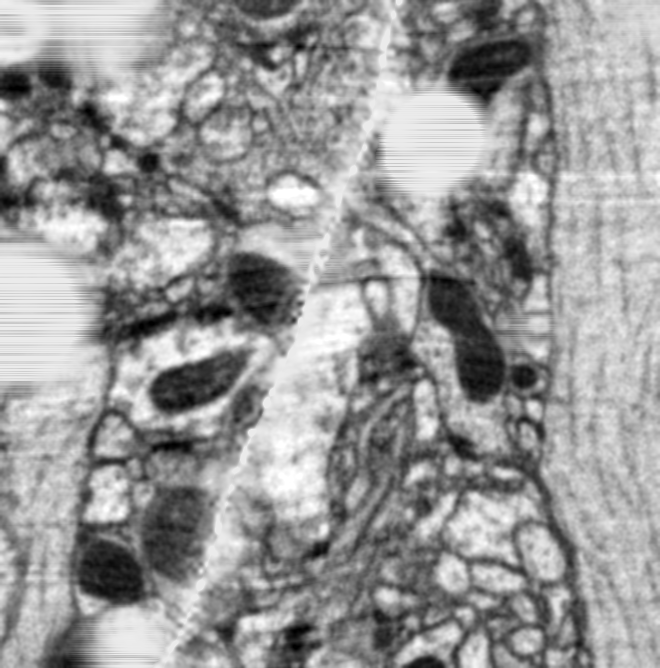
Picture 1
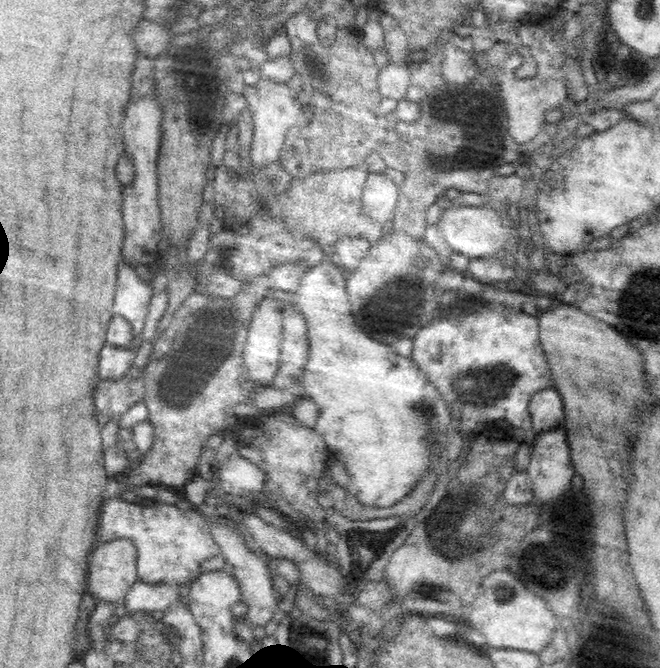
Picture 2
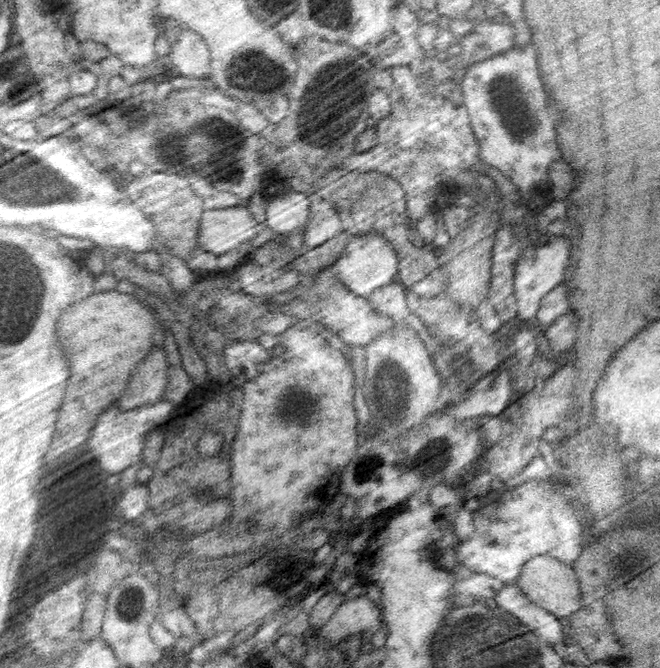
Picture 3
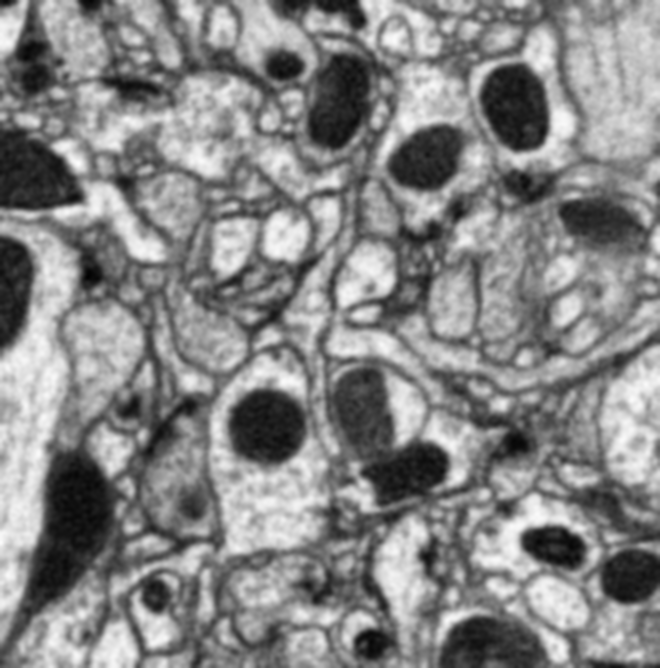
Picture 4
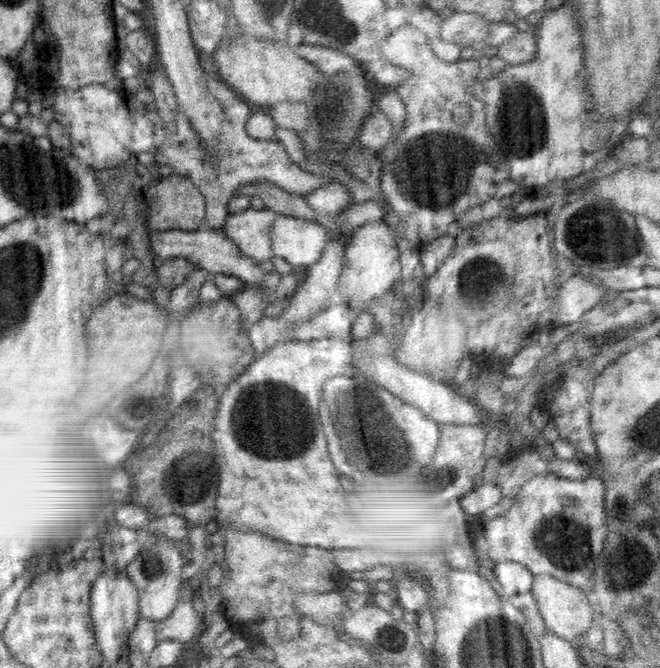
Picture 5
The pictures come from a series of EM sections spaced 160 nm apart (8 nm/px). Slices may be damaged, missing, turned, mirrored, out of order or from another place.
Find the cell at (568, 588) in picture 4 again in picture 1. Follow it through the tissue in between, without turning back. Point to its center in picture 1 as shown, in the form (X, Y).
(541, 552)

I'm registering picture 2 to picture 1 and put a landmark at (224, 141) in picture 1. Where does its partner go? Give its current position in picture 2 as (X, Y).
(447, 129)

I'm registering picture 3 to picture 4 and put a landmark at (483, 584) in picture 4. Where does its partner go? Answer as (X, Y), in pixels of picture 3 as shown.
(482, 576)

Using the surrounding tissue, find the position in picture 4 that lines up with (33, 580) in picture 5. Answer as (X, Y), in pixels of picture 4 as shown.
(32, 596)

